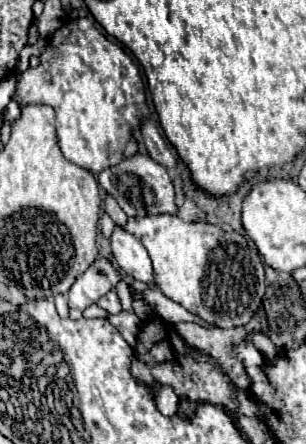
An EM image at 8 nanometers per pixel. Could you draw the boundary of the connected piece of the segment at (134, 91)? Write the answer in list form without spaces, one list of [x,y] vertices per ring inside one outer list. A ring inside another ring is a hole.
[[[90,19],[66,23],[52,35],[46,51],[40,55],[40,65],[28,67],[22,73],[22,79],[16,85],[16,99],[20,105],[50,105],[56,111],[58,141],[64,157],[92,173],[100,173],[108,167],[118,165],[118,161],[122,161],[126,145],[132,141],[132,129],[140,129],[142,121],[150,117],[144,81],[138,65],[120,45],[112,43],[100,29],[96,29]]]

